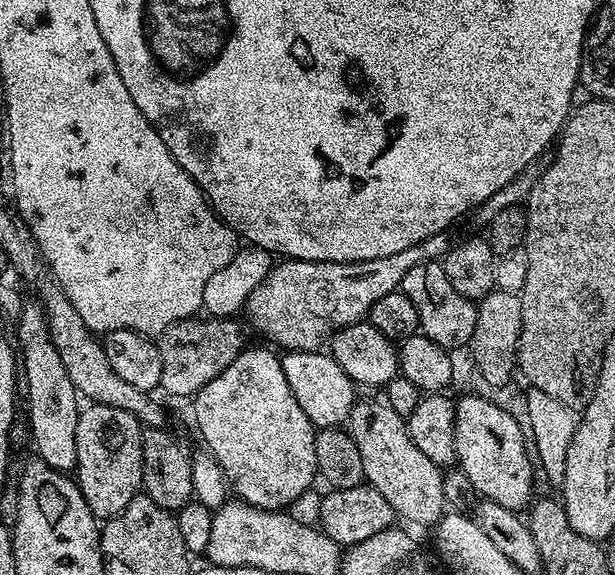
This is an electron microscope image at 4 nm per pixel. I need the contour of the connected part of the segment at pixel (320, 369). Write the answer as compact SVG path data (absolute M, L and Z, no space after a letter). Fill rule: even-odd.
M284 351L280 355L282 373L286 373L286 381L290 381L290 389L294 397L298 397L298 405L302 405L302 413L310 417L313 427L339 427L347 424L352 407L358 402L357 388L352 378L332 359L331 354L319 351Z

